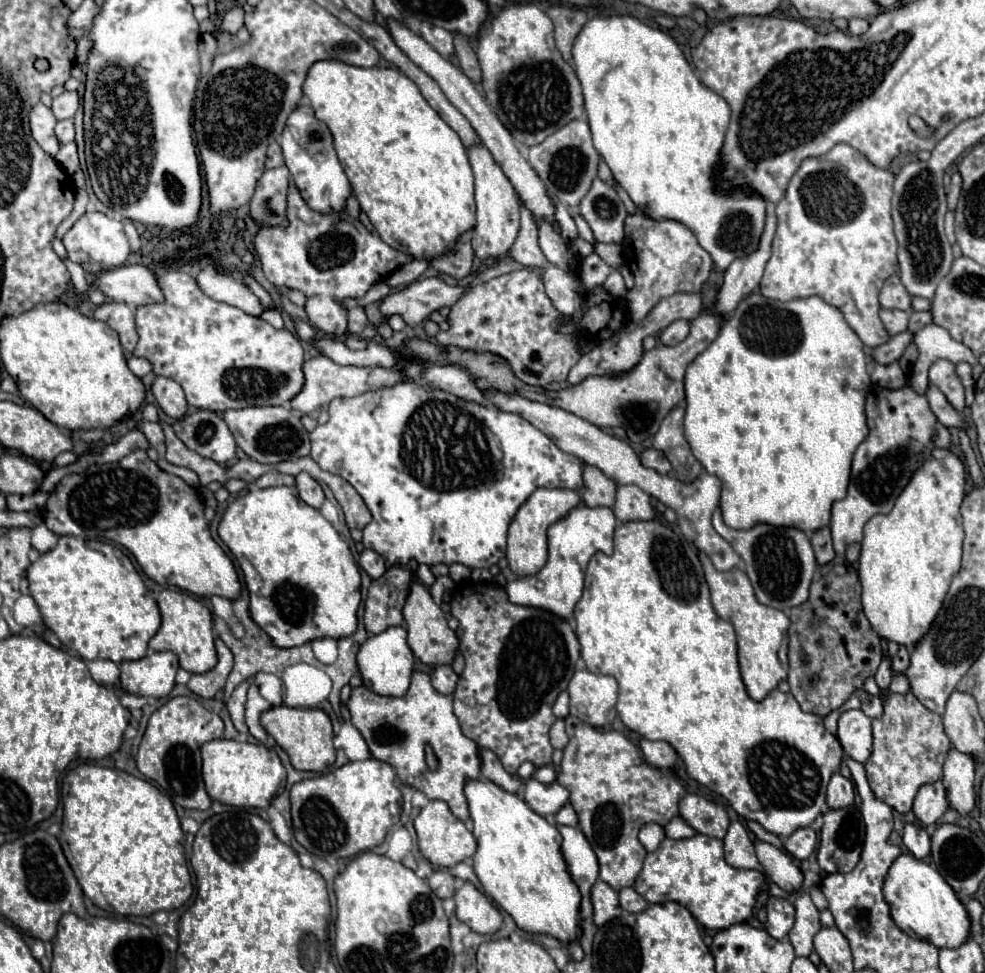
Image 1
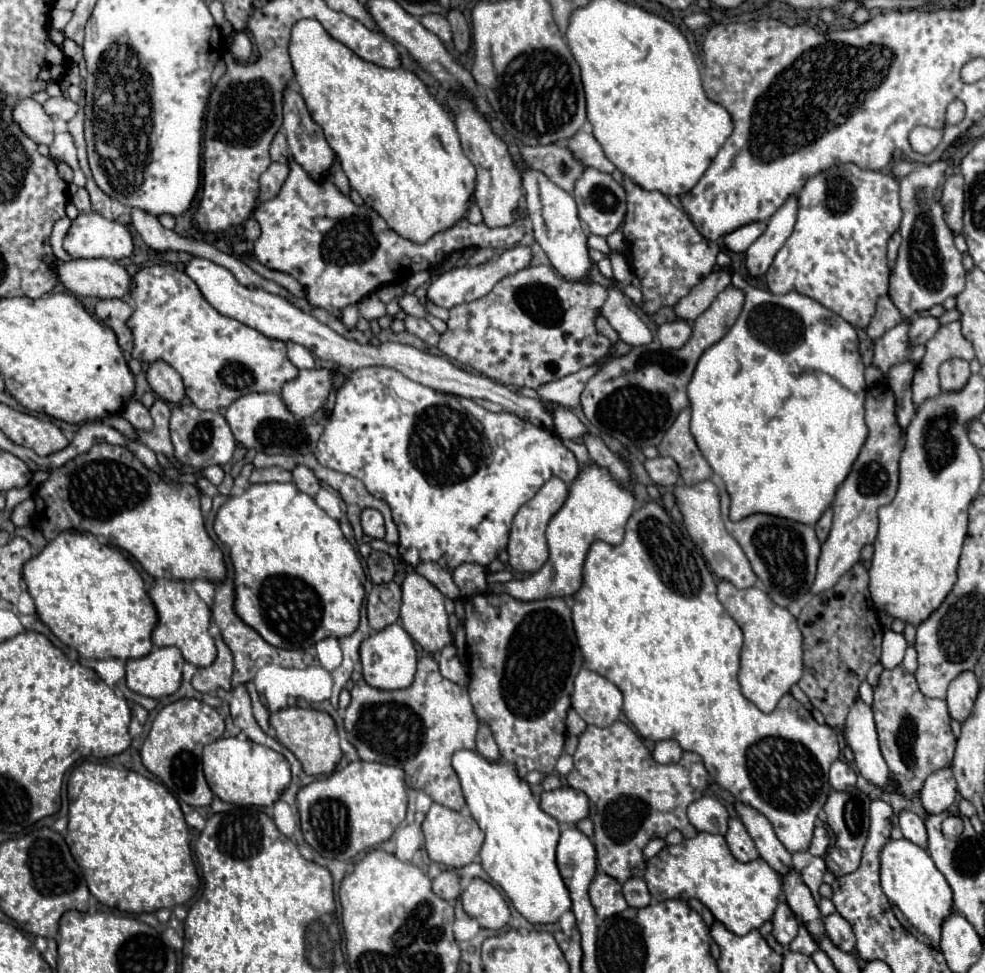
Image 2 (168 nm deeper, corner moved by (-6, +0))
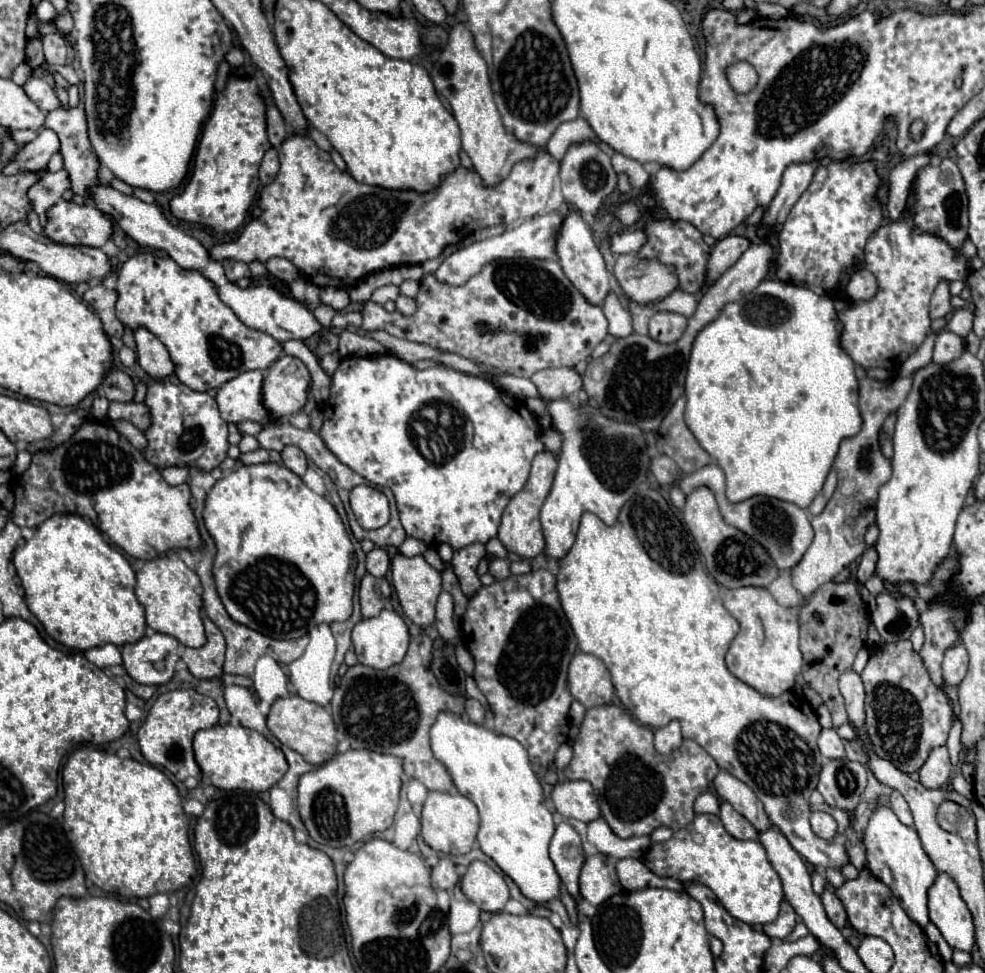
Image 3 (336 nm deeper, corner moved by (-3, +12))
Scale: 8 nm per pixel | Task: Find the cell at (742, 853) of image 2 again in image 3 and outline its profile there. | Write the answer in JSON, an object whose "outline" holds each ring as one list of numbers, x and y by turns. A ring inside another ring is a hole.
{"outline":[[722,803,720,805,720,819,726,827,726,831,736,837,736,839,758,839,758,831,752,827,752,823,748,819,744,819,730,803]]}

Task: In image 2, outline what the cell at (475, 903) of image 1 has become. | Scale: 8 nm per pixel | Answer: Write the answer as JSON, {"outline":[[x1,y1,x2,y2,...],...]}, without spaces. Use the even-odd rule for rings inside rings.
{"outline":[[471,879,461,895,461,903,465,913,485,929,503,929,511,917,503,895,483,879]]}

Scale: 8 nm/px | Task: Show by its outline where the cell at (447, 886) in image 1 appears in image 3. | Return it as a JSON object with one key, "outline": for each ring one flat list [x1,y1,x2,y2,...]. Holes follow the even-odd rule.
{"outline":[[442,857,436,867,432,867,432,887,434,889,444,889,450,891,458,883,458,873,456,865,452,863,450,857]]}

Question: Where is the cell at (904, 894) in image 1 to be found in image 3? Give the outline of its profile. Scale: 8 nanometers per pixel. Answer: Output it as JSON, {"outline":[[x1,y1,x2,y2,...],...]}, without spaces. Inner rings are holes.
{"outline":[[878,805,876,813,872,815,864,831,864,845,866,845,866,861,874,877,892,889,892,893,900,899,902,909,908,913,908,917,924,929,930,923,928,889,934,885,938,871,934,869,930,857,924,853,916,829,900,823,900,819,894,815,890,807]]}

